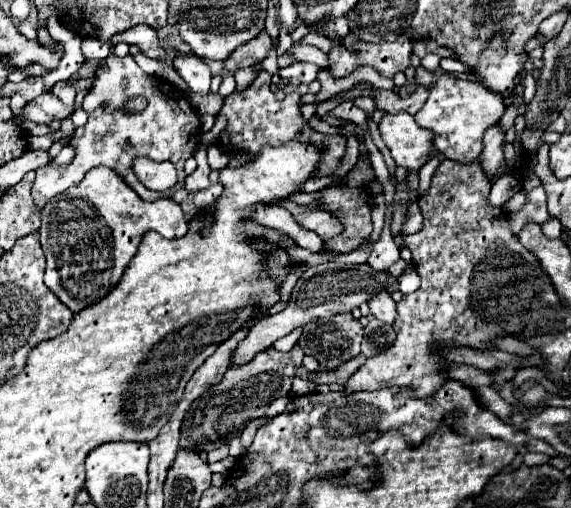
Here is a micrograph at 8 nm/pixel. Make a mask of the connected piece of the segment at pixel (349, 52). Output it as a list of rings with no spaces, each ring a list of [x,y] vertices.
[[[351,31],[343,39],[333,39],[333,47],[329,51],[329,73],[333,77],[347,77],[359,67],[373,67],[383,77],[393,77],[399,71],[405,71],[411,63],[411,39],[401,35],[393,43],[367,43],[355,37]]]

